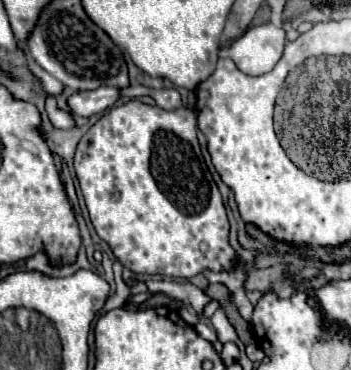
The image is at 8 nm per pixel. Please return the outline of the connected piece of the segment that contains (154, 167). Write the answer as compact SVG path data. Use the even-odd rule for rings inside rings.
M127 102L127 104L119 104L119 106L111 108L79 140L73 166L75 166L77 178L79 178L79 186L83 188L83 196L85 196L85 204L87 204L91 222L95 226L99 238L111 246L113 254L125 268L129 268L137 274L163 274L163 276L171 276L171 278L193 278L197 274L201 274L203 270L231 272L235 268L237 252L229 244L227 212L225 212L225 206L221 200L221 192L219 192L217 184L213 182L209 168L205 166L205 160L203 160L203 154L201 154L201 148L197 142L197 114L191 106L181 106L177 110L163 110L159 106L147 106L143 102Z

